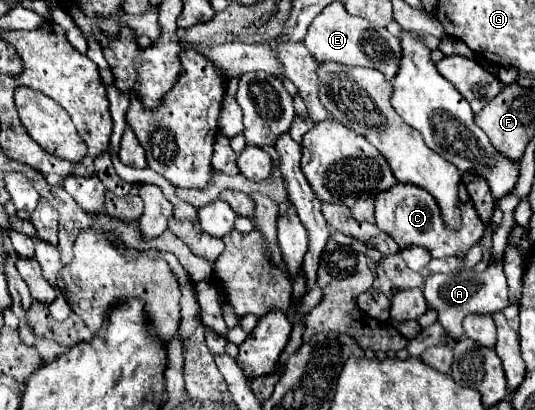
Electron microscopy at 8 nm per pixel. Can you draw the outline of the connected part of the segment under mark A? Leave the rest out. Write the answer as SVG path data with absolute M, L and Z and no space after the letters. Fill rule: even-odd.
M497 261L489 265L485 271L459 271L459 273L433 273L425 279L423 293L427 299L427 305L431 309L437 309L439 323L445 327L445 331L455 339L463 339L461 321L465 315L471 313L491 313L491 311L503 311L509 305L509 285L503 271L503 261Z

